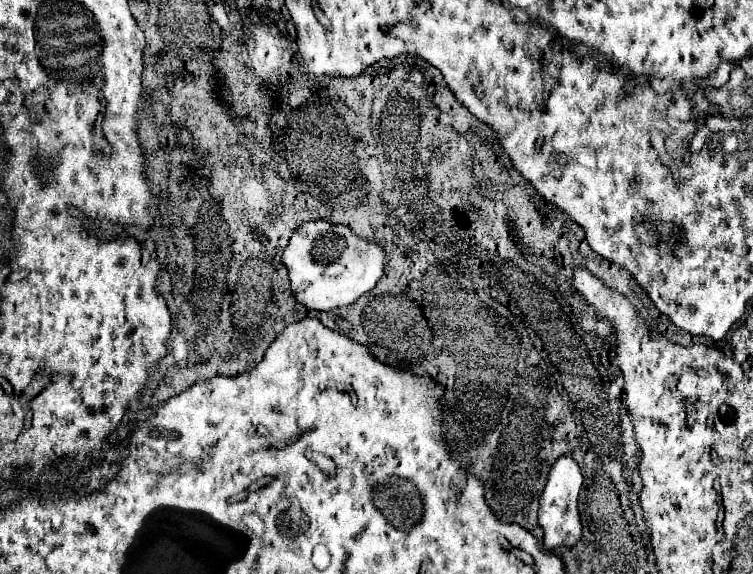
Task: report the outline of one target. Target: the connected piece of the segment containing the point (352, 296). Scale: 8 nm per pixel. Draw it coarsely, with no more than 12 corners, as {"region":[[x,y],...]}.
{"region":[[328,220],[300,224],[284,250],[310,310],[376,286],[384,242]]}

